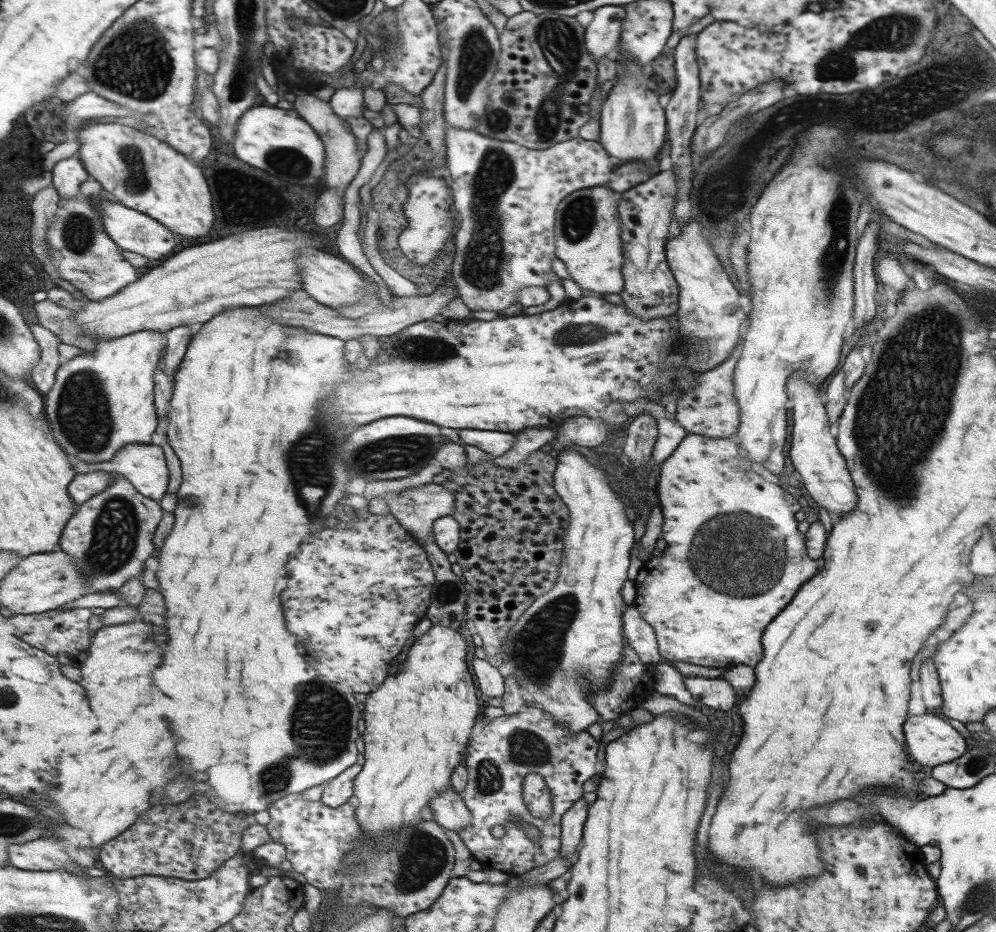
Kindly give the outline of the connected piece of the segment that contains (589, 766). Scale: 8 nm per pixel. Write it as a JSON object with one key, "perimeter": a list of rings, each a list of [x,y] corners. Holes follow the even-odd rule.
{"perimeter":[[[528,706],[514,715],[504,715],[494,720],[486,721],[482,732],[468,744],[467,759],[464,765],[468,772],[468,783],[462,792],[463,800],[471,810],[471,826],[460,829],[459,834],[464,846],[470,850],[473,858],[480,862],[486,869],[494,868],[516,877],[532,870],[540,865],[546,865],[562,854],[563,816],[571,810],[572,805],[582,796],[582,786],[588,778],[596,774],[596,754],[598,742],[588,732],[572,734],[566,724],[556,723],[553,717],[538,707]],[[527,774],[540,774],[550,788],[552,794],[552,814],[547,820],[542,818],[526,818],[526,812],[522,812],[522,786]],[[510,817],[520,820],[522,825],[532,825],[540,830],[539,838],[528,838],[522,830],[522,826],[516,826]],[[500,825],[506,828],[506,833],[495,838],[491,833],[492,827]]]}

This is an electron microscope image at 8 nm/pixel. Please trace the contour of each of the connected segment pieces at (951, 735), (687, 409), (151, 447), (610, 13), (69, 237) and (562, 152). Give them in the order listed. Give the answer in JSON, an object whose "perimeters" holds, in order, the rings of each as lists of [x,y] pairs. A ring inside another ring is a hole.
{"perimeters":[[[[934,714],[908,716],[904,732],[908,734],[908,754],[922,766],[934,768],[960,759],[966,742],[957,730]]],[[[741,345],[736,346],[737,351],[722,364],[708,372],[700,374],[698,385],[690,387],[688,392],[677,399],[675,420],[690,433],[709,438],[732,438],[738,425],[740,425],[740,406],[734,398],[734,367],[740,355]]],[[[130,444],[123,448],[114,460],[110,462],[88,462],[79,461],[74,464],[74,468],[78,470],[79,474],[90,473],[93,471],[107,471],[111,473],[118,473],[127,477],[128,480],[135,484],[136,489],[154,500],[163,501],[164,497],[170,492],[172,470],[168,464],[168,456],[166,450],[162,445],[152,444]]],[[[606,5],[593,11],[591,23],[585,27],[585,45],[594,61],[614,54],[622,33],[622,21],[626,17],[624,7]]],[[[103,192],[94,199],[78,197],[62,198],[56,221],[47,230],[48,254],[60,278],[72,283],[93,300],[112,297],[140,279],[138,268],[126,260],[122,249],[106,232],[101,203],[118,200],[110,192]]],[[[448,124],[445,142],[448,144],[453,208],[458,214],[460,224],[455,230],[456,250],[451,269],[452,279],[458,288],[459,297],[471,311],[493,310],[500,314],[505,308],[518,302],[518,289],[528,286],[548,287],[552,281],[558,280],[554,274],[542,274],[553,272],[550,262],[554,258],[556,242],[556,208],[572,192],[605,185],[617,166],[612,163],[611,156],[608,156],[600,142],[584,140],[580,136],[547,149],[530,149],[516,141],[496,140],[495,137],[484,136],[476,129],[459,129]],[[498,288],[512,291],[506,291],[506,294],[496,292],[496,298],[492,302],[492,292]]]]}

